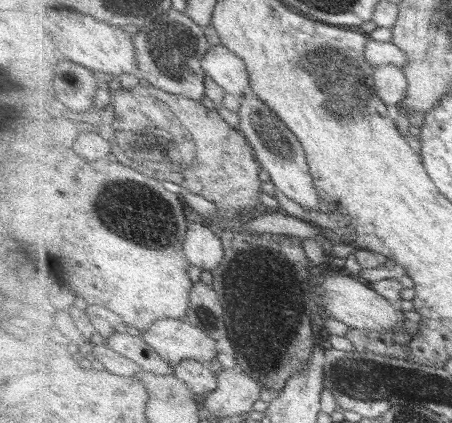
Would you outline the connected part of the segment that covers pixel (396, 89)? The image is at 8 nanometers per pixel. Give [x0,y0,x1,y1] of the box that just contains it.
[373,64,410,109]

